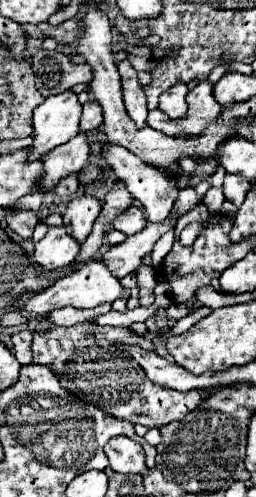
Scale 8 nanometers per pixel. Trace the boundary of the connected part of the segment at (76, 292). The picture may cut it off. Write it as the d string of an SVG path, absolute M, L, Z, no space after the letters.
M91 260L89 264L81 266L79 270L71 272L65 278L59 278L53 286L49 286L47 290L35 294L33 298L29 298L29 302L25 302L21 306L21 310L27 316L37 316L37 314L49 314L53 308L63 308L63 306L73 306L73 308L97 308L101 304L111 304L115 302L119 296L123 294L123 286L119 284L119 280L107 270L105 264Z

